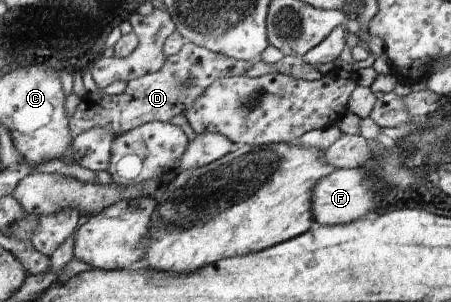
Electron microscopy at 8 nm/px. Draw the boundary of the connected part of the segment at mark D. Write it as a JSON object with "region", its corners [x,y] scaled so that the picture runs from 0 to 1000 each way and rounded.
{"region":[[[417,136],[399,175],[370,185],[355,235],[282,272],[282,291],[268,311],[239,315],[224,301],[191,308],[155,397],[164,464],[191,434],[206,437],[213,421],[235,421],[266,450],[328,404],[373,404],[381,387],[421,368],[430,341],[457,308],[457,295],[481,268],[541,252],[557,222],[554,209],[563,219],[565,202],[512,192]]]}

